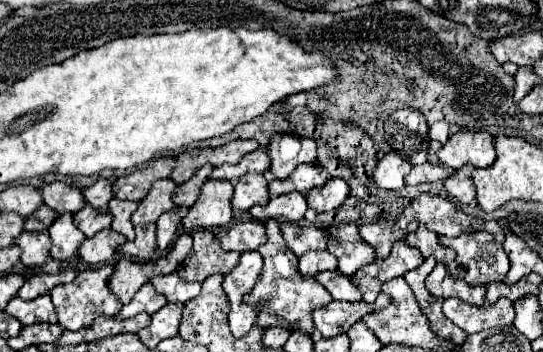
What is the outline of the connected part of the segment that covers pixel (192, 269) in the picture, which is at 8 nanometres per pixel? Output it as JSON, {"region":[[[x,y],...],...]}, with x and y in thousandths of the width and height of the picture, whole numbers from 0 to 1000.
{"region":[[[363,653],[355,665],[355,705],[330,756],[330,784],[344,801],[374,801],[389,778],[422,778],[436,744],[440,716],[418,716],[389,653]]]}

